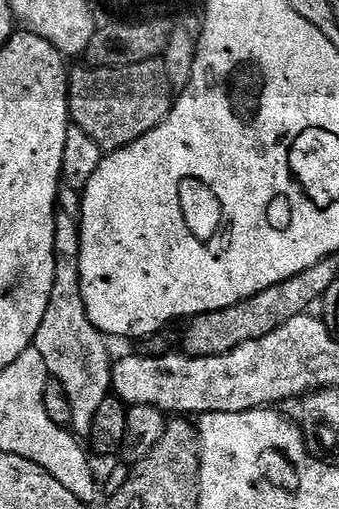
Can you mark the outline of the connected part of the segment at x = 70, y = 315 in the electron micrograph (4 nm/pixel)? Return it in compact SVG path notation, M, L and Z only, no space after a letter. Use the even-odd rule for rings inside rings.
M59 211L54 221L54 282L44 320L34 337L34 347L48 364L48 375L59 381L67 393L72 408L71 427L78 436L89 435L92 420L100 403L112 394L112 357L106 347L107 339L88 320L80 292L80 240L81 225Z

